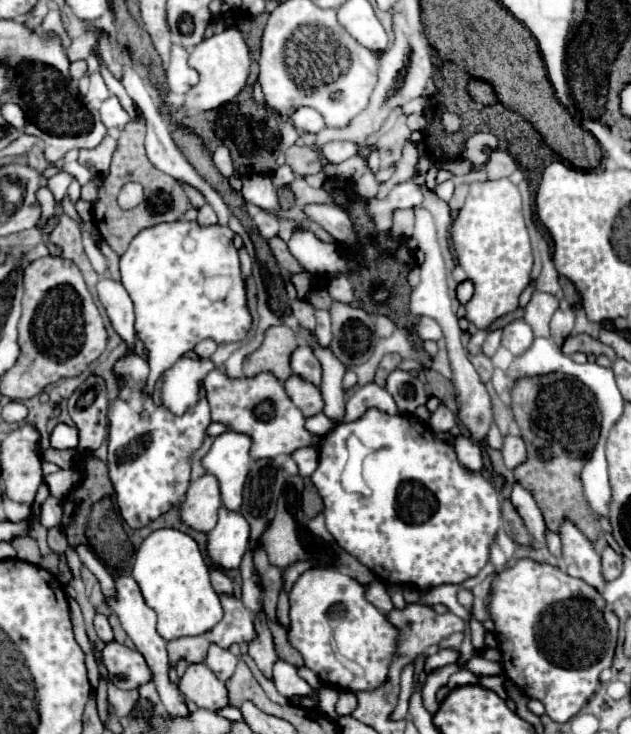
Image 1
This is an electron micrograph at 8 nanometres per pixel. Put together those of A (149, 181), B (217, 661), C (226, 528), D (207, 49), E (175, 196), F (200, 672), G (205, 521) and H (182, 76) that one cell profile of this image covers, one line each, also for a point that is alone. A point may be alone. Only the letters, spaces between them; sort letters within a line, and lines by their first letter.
A E
B
C
D
F
G
H

